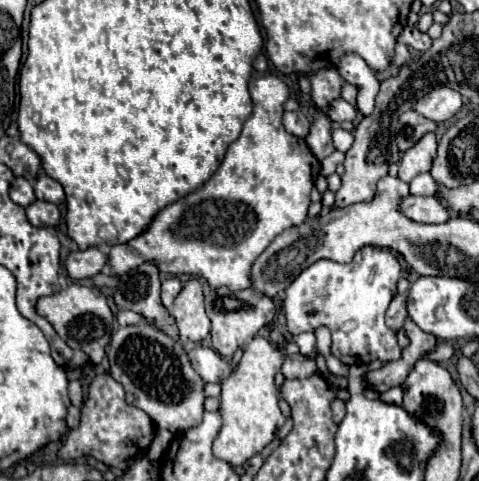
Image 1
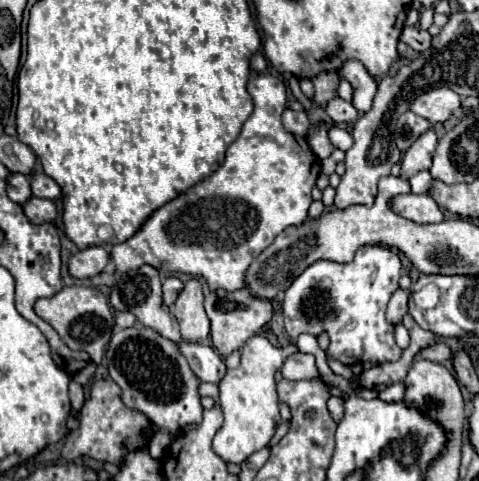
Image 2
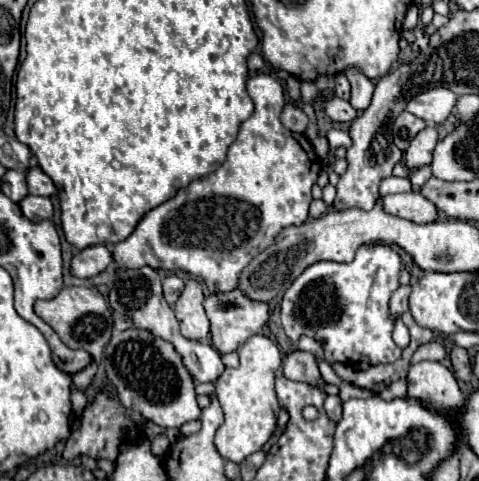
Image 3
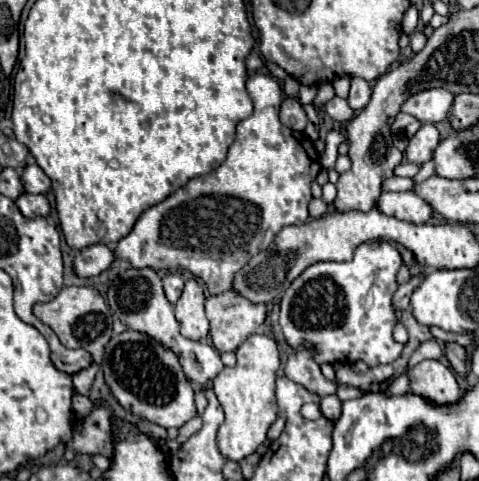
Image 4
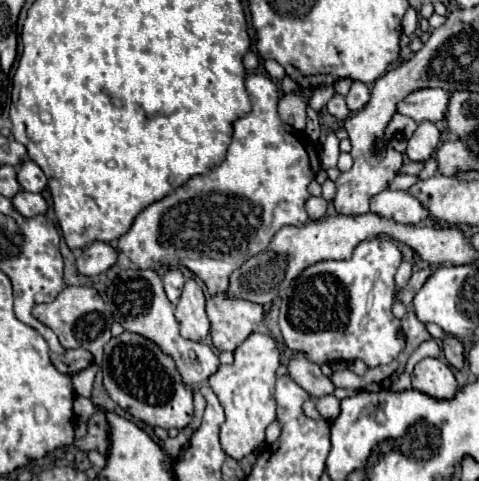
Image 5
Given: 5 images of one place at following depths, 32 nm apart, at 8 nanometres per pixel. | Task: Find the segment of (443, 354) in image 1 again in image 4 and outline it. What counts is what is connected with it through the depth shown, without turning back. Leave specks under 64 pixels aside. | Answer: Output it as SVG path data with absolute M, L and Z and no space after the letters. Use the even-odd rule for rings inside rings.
M428 340L428 342L420 344L420 346L416 348L416 352L410 356L410 360L408 360L408 370L410 370L412 366L416 366L420 360L426 360L426 358L440 358L440 356L442 356L440 344L438 344L436 340Z

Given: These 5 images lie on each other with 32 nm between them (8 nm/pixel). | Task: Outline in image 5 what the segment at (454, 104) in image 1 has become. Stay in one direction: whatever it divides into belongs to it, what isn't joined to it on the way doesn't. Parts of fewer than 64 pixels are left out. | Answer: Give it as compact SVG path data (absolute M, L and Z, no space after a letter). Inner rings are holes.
M420 88L410 92L400 104L398 114L412 118L414 122L430 120L438 122L444 118L448 104L448 92L442 88Z

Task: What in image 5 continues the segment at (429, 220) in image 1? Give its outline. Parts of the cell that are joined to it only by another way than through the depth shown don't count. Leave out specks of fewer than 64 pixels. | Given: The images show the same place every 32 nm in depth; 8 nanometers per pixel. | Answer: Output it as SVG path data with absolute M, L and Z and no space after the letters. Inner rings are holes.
M390 188L372 196L370 212L380 218L394 220L398 224L418 224L426 218L426 212L424 208L420 208L418 200L412 200L412 196L408 196L406 192Z

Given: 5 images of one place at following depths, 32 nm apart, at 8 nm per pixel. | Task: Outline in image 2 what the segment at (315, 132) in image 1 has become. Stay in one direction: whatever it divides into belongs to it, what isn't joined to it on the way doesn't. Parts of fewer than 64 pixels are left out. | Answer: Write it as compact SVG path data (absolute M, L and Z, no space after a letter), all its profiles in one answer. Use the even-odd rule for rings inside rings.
M324 126L318 128L314 136L308 136L308 142L310 142L310 148L316 152L316 156L320 160L328 158L332 154L332 150L334 150L332 144L330 144L330 140L328 140L328 134L326 134L326 128Z

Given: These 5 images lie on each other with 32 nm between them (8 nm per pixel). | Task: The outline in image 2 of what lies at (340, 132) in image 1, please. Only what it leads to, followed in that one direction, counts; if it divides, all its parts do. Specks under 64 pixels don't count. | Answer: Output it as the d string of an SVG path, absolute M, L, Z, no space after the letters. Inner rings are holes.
M333 126L330 128L328 136L335 147L344 149L344 151L347 151L353 145L352 135L345 129Z

